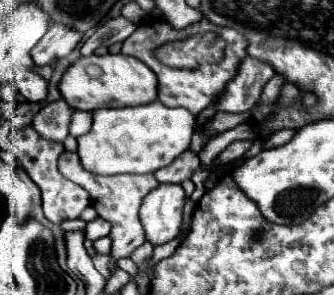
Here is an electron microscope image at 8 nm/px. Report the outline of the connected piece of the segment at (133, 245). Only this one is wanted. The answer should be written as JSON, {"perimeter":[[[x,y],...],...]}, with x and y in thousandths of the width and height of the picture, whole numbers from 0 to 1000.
{"perimeter":[[[189,519],[177,532],[177,580],[207,607],[225,614],[231,627],[254,634],[272,661],[272,695],[284,702],[284,715],[296,722],[296,736],[308,736],[314,749],[326,749],[332,769],[332,817],[338,817],[338,851],[332,851],[332,892],[326,905],[344,905],[344,878],[356,871],[386,871],[416,831],[434,824],[434,776],[422,763],[416,742],[416,702],[428,668],[464,641],[464,627],[476,627],[476,614],[464,607],[464,593],[332,593],[332,600],[302,600],[302,593],[272,593],[266,580],[254,580],[237,559],[237,532],[231,519]]]}

